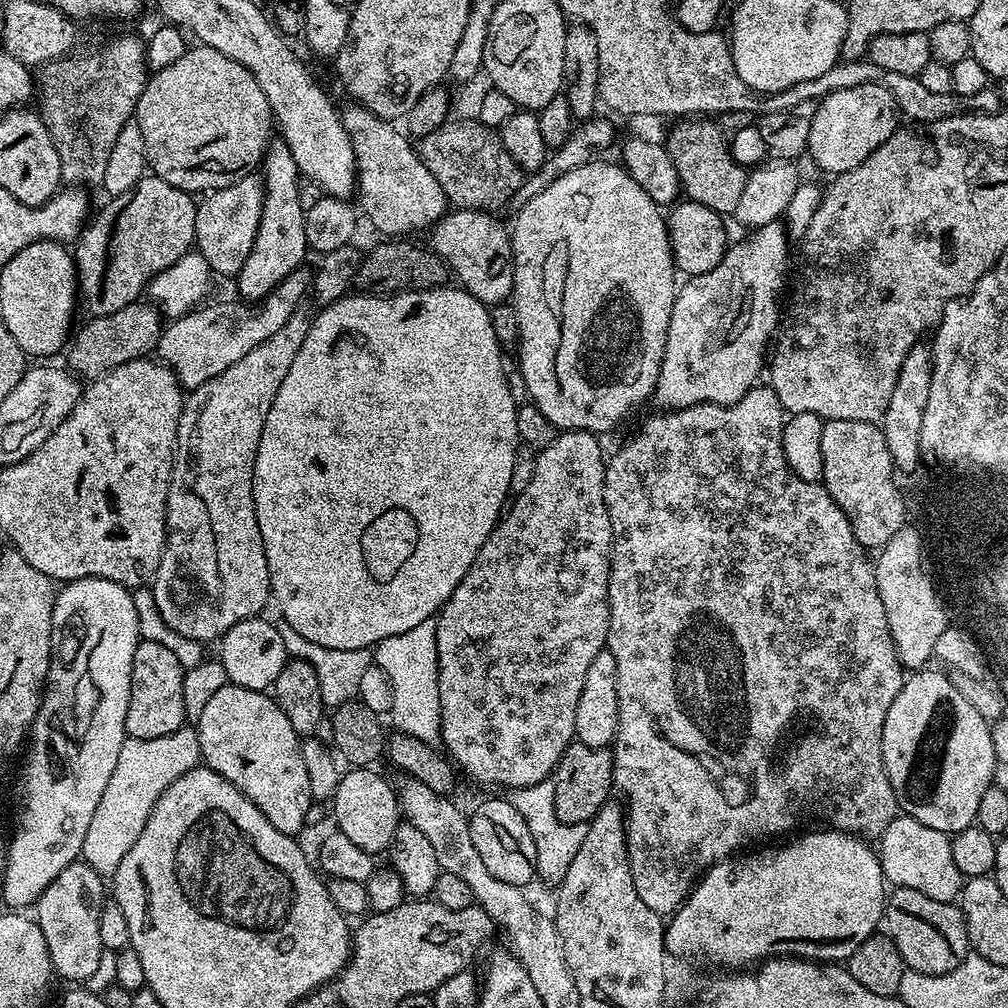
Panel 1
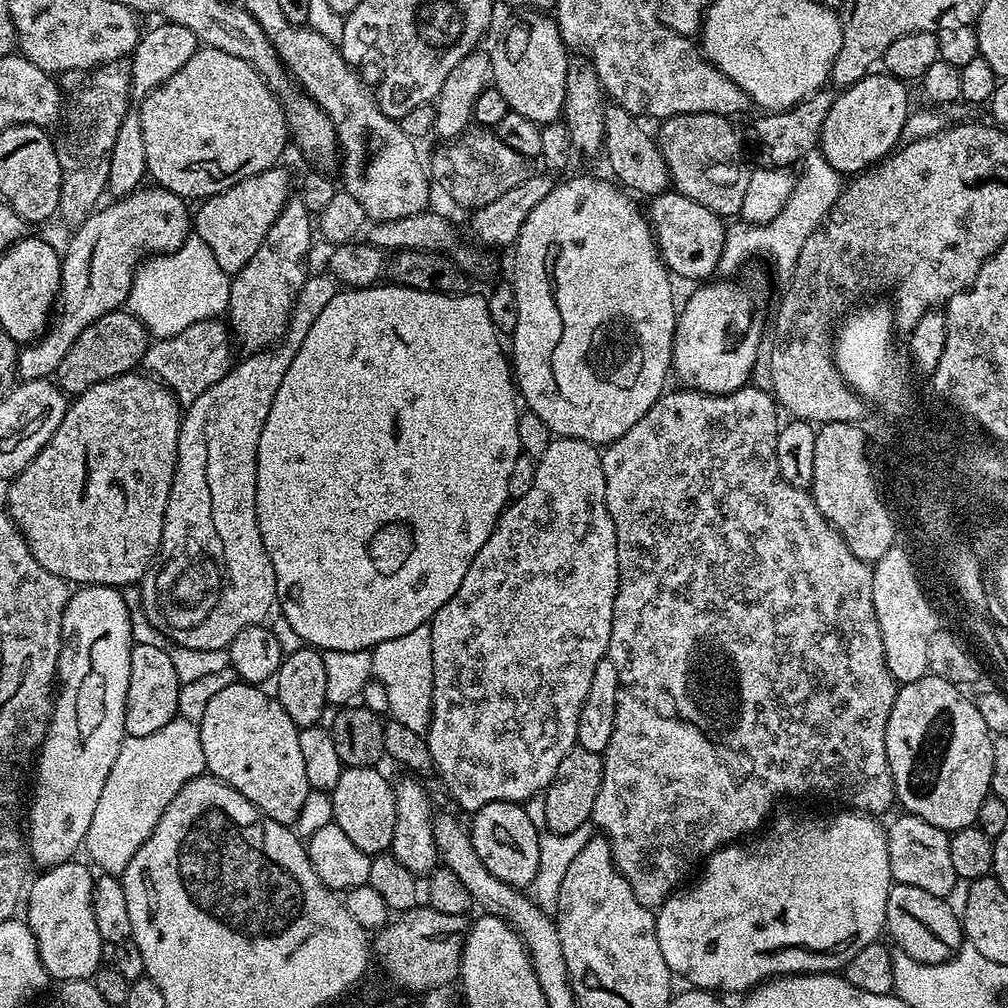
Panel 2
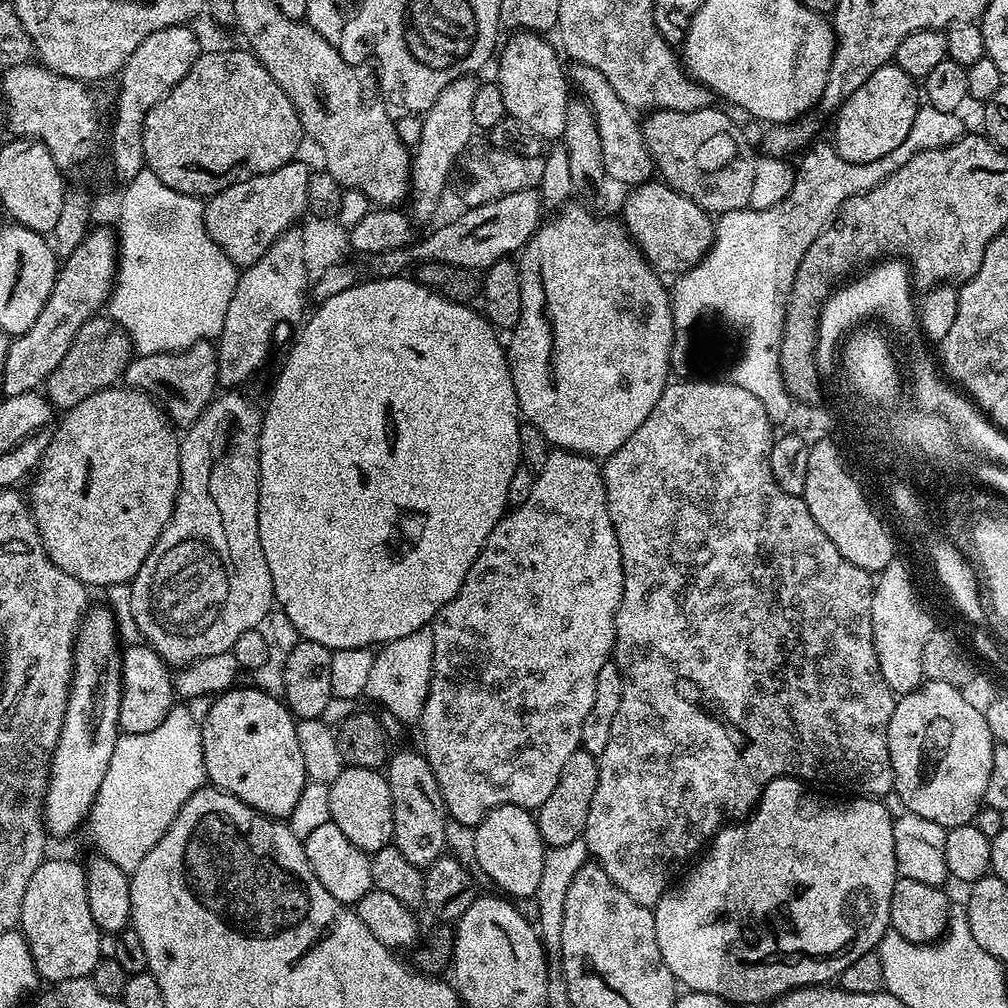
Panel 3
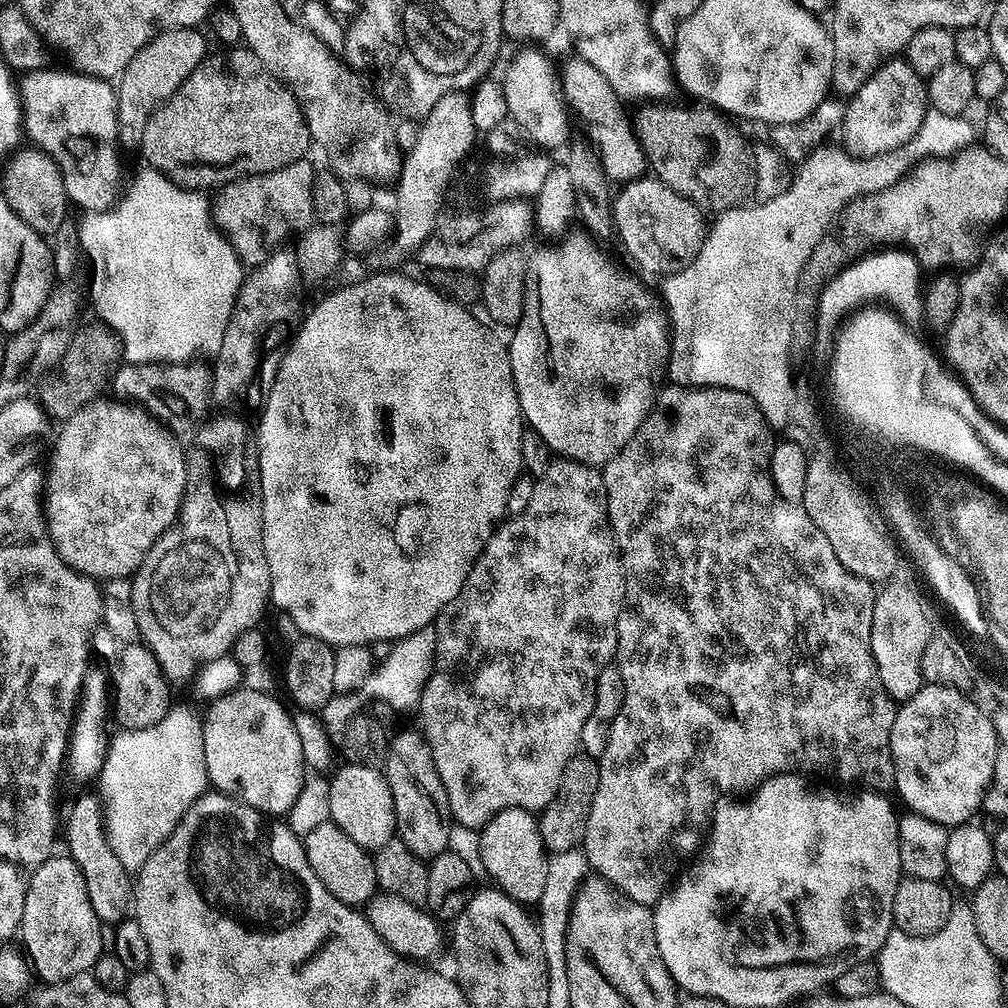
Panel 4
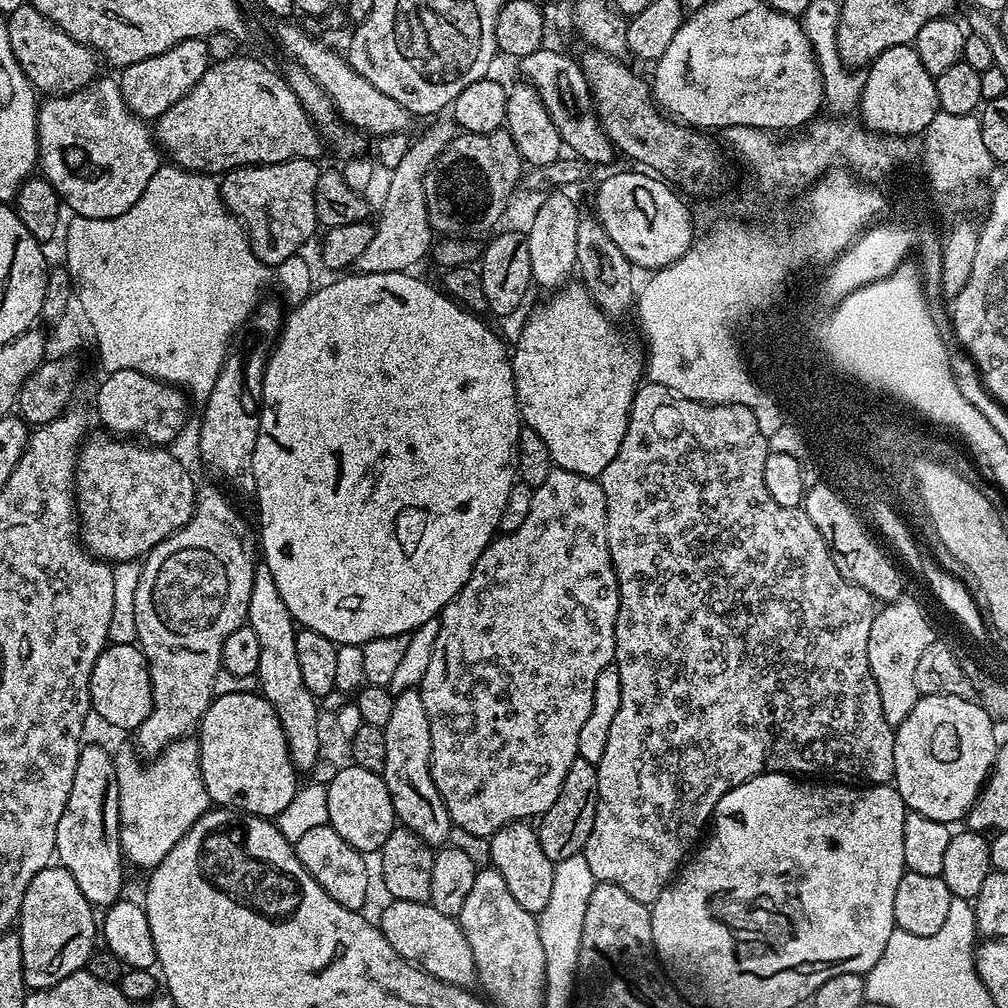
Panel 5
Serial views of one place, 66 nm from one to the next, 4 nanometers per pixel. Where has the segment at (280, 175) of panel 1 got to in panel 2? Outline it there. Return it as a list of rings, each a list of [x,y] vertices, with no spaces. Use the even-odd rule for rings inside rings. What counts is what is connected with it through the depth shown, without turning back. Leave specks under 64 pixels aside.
[[[289,199],[266,238],[262,238],[262,246],[258,246],[254,258],[231,277],[226,324],[235,343],[239,347],[241,344],[245,353],[273,347],[287,333],[292,304],[306,279],[304,267],[312,248],[312,232],[314,236],[314,220],[303,199]]]

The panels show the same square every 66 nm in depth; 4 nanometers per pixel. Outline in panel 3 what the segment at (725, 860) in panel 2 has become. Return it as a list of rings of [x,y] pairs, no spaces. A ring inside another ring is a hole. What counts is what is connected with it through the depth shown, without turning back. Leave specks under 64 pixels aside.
[[[775,776],[760,793],[756,807],[747,813],[746,818],[741,819],[744,821],[741,824],[729,823],[721,827],[712,837],[703,855],[695,861],[697,864],[692,876],[686,877],[684,881],[681,879],[675,886],[669,887],[656,904],[654,911],[658,950],[662,950],[662,958],[674,979],[687,991],[718,994],[736,1006],[760,1004],[763,1000],[771,1002],[777,996],[793,992],[795,988],[824,986],[835,981],[842,974],[842,970],[850,966],[850,962],[862,958],[862,954],[873,951],[879,945],[884,933],[889,931],[890,898],[894,894],[894,886],[898,879],[892,825],[894,812],[891,812],[884,805],[885,801],[880,798],[852,798],[856,800],[848,800],[845,804],[827,804],[826,801],[811,796],[808,788],[809,785],[805,781],[795,776]]]

